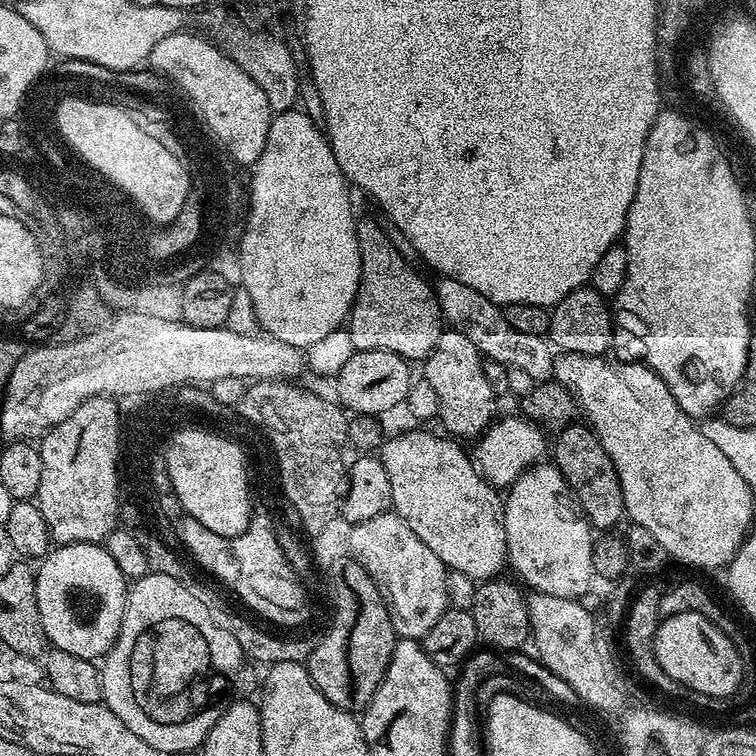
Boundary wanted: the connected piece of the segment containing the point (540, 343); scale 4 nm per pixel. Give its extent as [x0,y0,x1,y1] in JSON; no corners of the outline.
[434,276,554,382]

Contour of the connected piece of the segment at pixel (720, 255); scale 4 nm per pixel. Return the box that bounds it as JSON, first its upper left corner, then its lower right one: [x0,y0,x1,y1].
[611,118,752,418]

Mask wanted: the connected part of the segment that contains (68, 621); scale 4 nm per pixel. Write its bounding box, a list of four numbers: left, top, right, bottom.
[35,544,130,662]

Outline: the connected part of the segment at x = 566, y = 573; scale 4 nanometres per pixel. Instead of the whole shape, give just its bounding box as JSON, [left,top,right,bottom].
[504,462,594,599]

